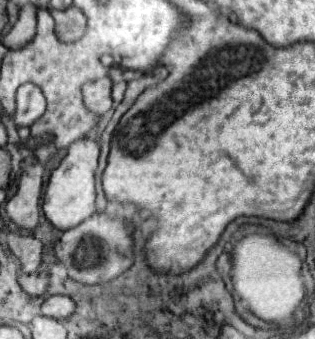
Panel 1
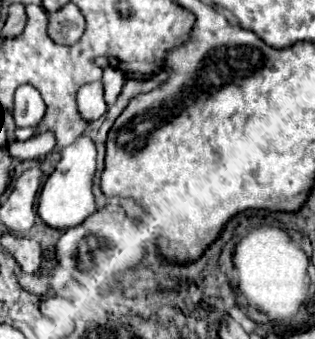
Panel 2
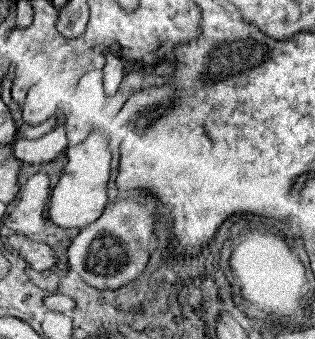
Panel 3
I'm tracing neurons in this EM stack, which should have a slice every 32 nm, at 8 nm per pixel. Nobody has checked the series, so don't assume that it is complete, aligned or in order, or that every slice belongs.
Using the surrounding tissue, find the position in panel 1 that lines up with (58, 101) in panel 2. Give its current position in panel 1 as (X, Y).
(62, 99)

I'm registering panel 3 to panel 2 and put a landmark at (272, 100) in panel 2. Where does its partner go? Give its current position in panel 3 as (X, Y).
(272, 94)

